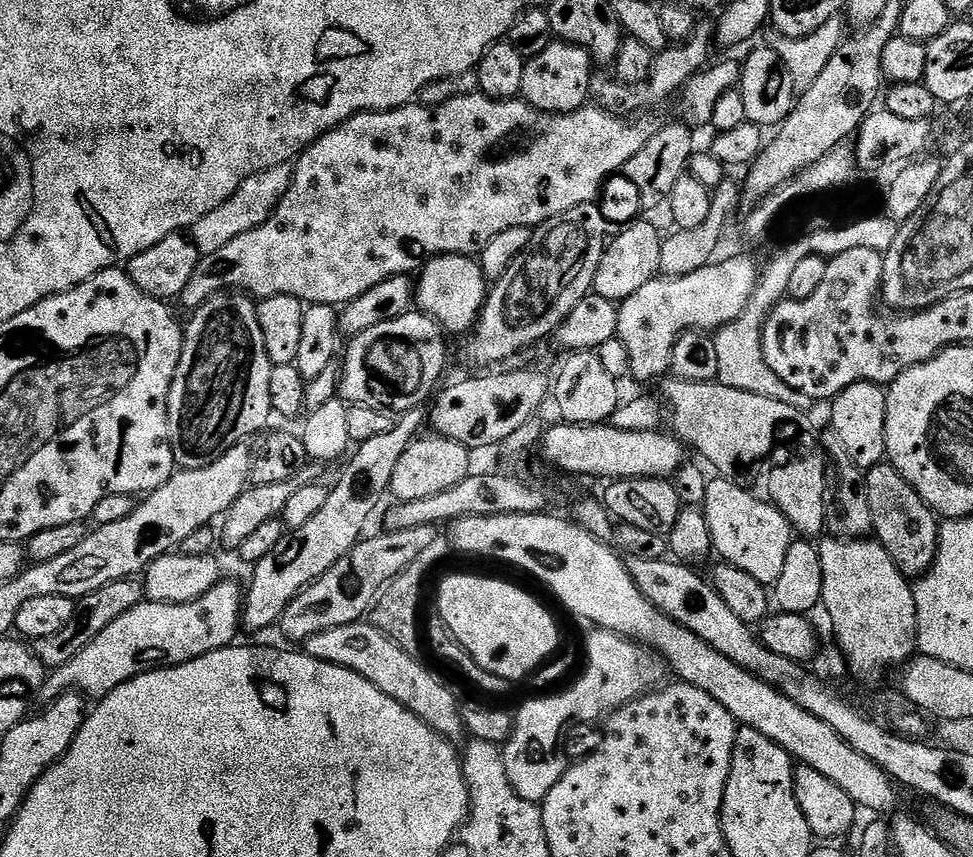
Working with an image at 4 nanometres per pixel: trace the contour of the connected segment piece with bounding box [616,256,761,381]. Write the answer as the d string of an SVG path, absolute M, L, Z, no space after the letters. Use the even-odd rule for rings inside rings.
M732 256L685 276L657 275L642 290L619 301L616 336L630 354L630 376L656 380L669 375L674 342L683 332L715 330L736 320L746 310L759 281L761 269L748 256Z

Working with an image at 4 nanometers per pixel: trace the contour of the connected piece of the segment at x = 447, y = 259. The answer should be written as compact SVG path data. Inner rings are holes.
M445 254L431 257L420 269L414 284L414 300L419 311L435 318L445 333L468 334L480 319L480 311L484 309L484 301L488 299L489 291L489 281L473 257Z

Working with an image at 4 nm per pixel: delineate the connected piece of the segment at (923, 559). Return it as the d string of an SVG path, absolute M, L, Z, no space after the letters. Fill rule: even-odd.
M885 462L867 469L864 481L870 498L872 532L888 551L890 558L909 578L919 578L927 572L936 557L936 543L940 533L938 517L902 474Z

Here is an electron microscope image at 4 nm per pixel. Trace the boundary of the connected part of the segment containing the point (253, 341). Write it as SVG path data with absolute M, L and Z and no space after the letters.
M239 291L222 292L219 296L212 296L202 305L191 313L192 321L184 328L184 349L182 358L178 362L178 370L174 374L174 382L170 386L168 395L168 433L172 439L172 453L177 465L181 469L201 468L210 466L222 454L226 454L232 448L243 445L247 436L252 436L255 432L260 432L268 424L268 419L273 419L274 413L270 402L270 374L274 367L272 359L266 354L266 342L262 342L262 326L258 326L256 317L257 301L253 297Z

